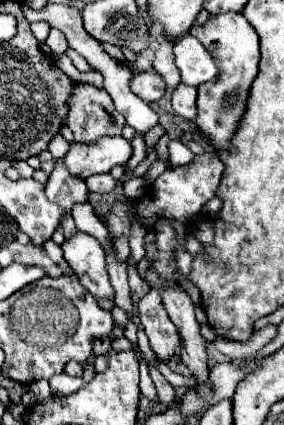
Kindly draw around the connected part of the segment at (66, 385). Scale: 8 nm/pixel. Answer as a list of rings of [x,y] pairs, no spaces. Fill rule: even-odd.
[[[61,372],[59,376],[53,376],[53,378],[49,380],[51,394],[55,394],[55,396],[69,396],[69,394],[73,394],[77,388],[83,386],[79,380],[83,380],[83,378],[73,378],[73,376],[65,374],[65,372]],[[75,382],[77,382],[77,386],[75,386]],[[69,390],[71,390],[71,392],[69,392]]]

